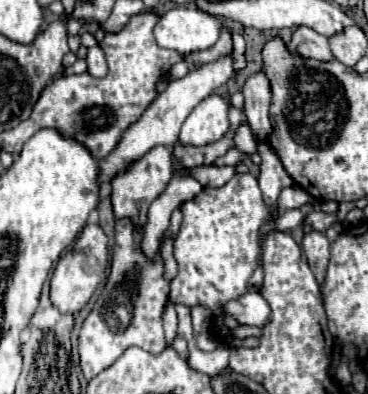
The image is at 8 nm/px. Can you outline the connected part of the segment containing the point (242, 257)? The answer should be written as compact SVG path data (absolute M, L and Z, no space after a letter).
M236 173L224 187L202 189L194 199L184 201L180 205L182 225L180 225L180 231L174 239L174 259L178 263L178 275L170 283L172 303L180 303L180 305L186 305L186 307L202 305L202 307L210 309L212 319L214 319L212 321L212 333L220 335L220 339L224 343L230 343L234 339L234 331L240 323L234 317L230 317L228 313L224 313L224 305L232 299L242 297L248 291L246 289L248 279L254 273L254 269L258 267L258 229L260 229L260 225L270 221L270 219L282 217L290 209L300 209L308 199L310 199L310 195L304 189L288 187L280 193L276 207L272 209L270 205L264 203L258 181L250 173L246 173L246 175Z

